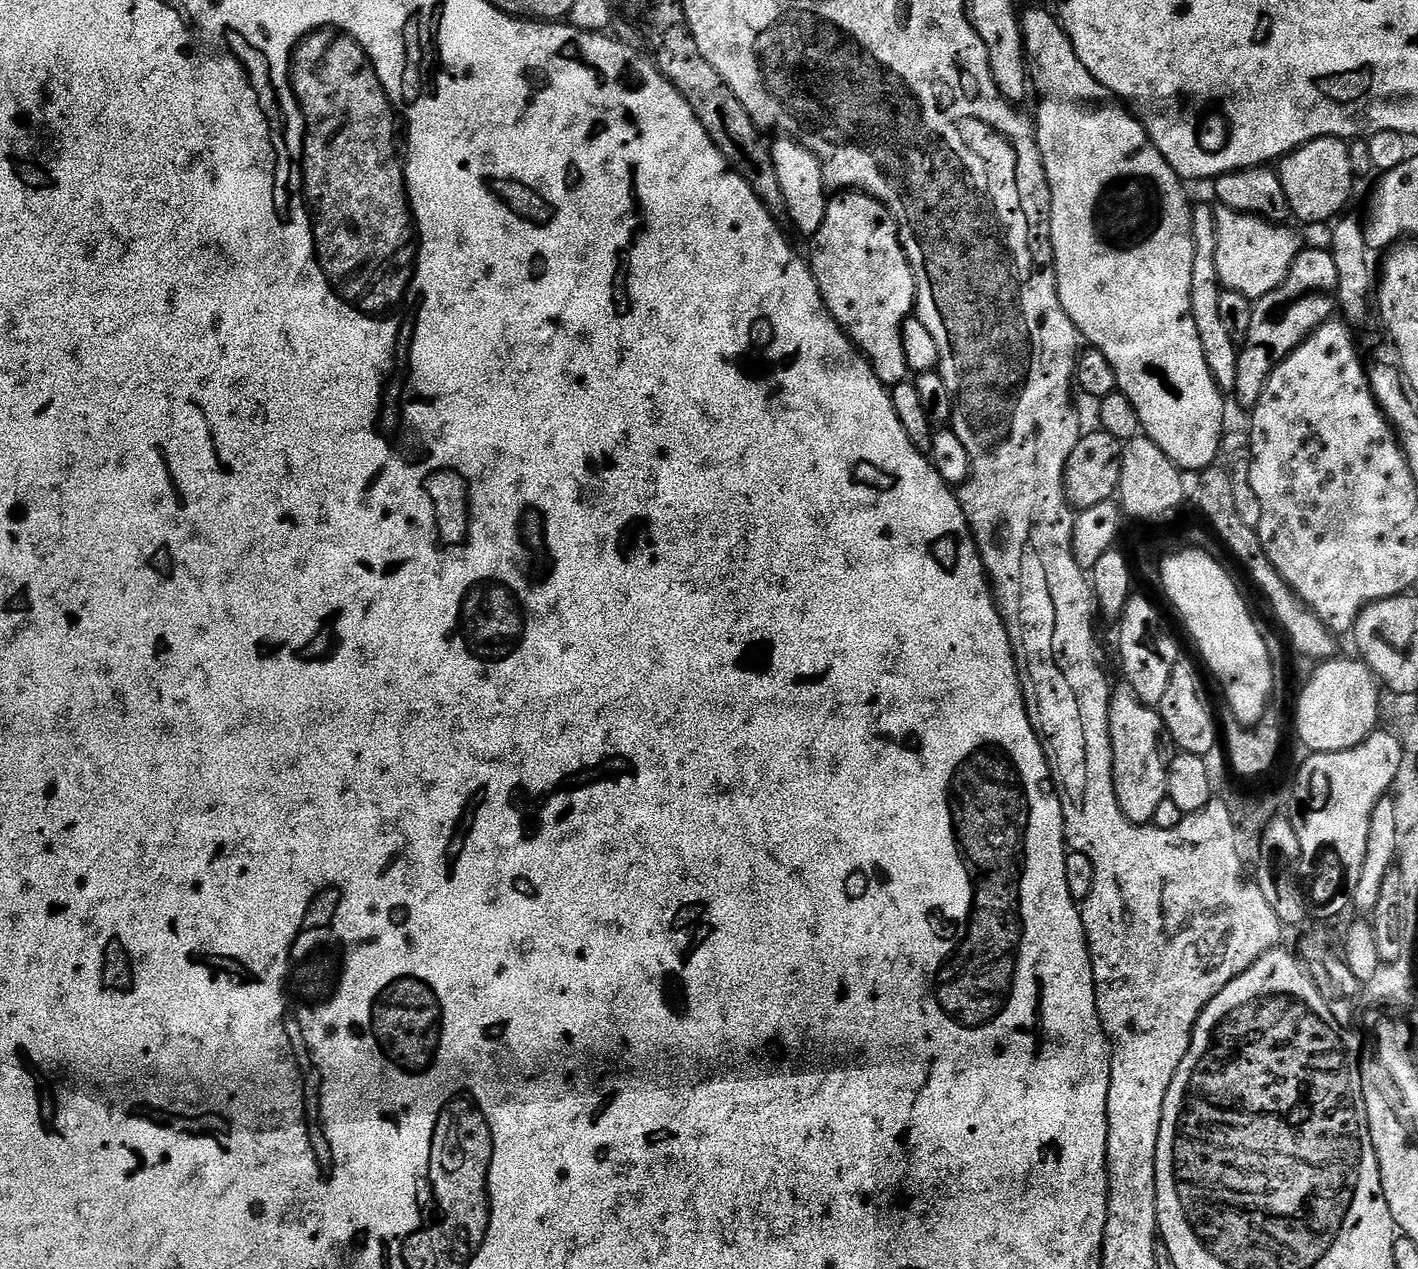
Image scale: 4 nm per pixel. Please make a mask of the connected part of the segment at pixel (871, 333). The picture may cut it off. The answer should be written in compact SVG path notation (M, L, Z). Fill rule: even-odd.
M844 190L828 200L828 209L822 226L810 238L812 276L824 300L829 316L856 345L865 360L872 365L872 372L885 386L895 386L909 379L910 369L904 353L902 329L904 321L913 315L916 306L916 279L904 247L900 245L900 230L883 204L859 190Z

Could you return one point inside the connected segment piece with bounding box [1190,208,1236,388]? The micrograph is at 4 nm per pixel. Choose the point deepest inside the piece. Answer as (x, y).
(1205, 290)

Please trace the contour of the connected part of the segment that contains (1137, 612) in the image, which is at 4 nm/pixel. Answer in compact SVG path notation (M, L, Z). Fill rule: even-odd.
M1133 594L1128 597L1124 612L1118 621L1120 627L1120 664L1128 679L1131 695L1140 703L1156 706L1163 701L1172 672L1178 666L1176 644L1170 633L1164 629L1156 608L1144 596Z

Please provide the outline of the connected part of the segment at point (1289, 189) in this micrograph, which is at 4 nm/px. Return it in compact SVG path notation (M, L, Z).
M1327 136L1295 148L1279 161L1280 191L1293 217L1296 215L1304 224L1320 224L1344 212L1344 203L1352 192L1352 160L1348 148L1345 141Z

